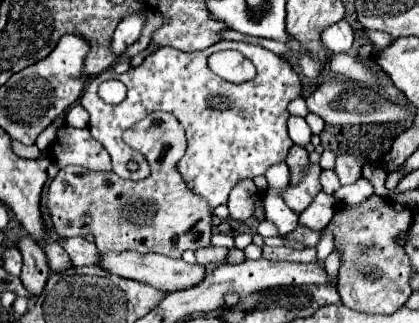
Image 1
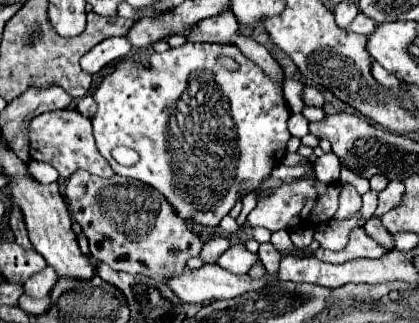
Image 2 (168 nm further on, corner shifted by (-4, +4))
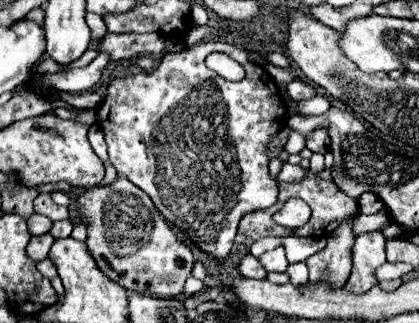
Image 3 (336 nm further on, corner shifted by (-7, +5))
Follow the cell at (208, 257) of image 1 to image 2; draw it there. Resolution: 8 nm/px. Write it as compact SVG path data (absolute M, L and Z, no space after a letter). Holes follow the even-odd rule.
M230 246L220 258L218 258L218 266L222 266L224 270L232 272L232 274L246 274L258 260L258 254L248 252L242 246Z

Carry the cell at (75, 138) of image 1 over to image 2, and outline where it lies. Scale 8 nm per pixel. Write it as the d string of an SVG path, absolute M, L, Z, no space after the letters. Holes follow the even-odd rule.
M74 108L44 112L44 114L36 116L30 124L28 136L30 136L30 154L34 156L34 160L52 164L60 172L62 178L68 178L78 168L88 170L90 174L100 176L100 178L112 178L114 176L108 160L96 148L90 118L84 118Z

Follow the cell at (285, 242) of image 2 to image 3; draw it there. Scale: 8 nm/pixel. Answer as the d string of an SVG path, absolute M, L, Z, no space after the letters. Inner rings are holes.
M277 247L273 251L269 251L267 255L259 257L259 263L263 265L263 269L267 269L267 273L275 271L275 273L283 273L287 269L287 257L285 257L285 249Z

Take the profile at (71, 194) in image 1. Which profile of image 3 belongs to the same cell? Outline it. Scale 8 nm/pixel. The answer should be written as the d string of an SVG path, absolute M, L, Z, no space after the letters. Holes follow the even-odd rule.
M119 177L107 187L89 187L77 199L79 217L89 227L85 241L89 255L97 267L125 291L149 293L173 299L183 291L185 279L193 269L193 253L181 241L149 201L147 193L135 187L125 177Z

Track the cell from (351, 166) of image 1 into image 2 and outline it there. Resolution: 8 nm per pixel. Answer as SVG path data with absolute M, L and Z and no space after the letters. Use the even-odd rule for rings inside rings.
M342 182L340 184L340 208L338 212L334 214L336 220L342 220L342 218L348 218L352 216L354 212L358 212L362 208L362 198L358 194L358 190L348 184L348 182Z

